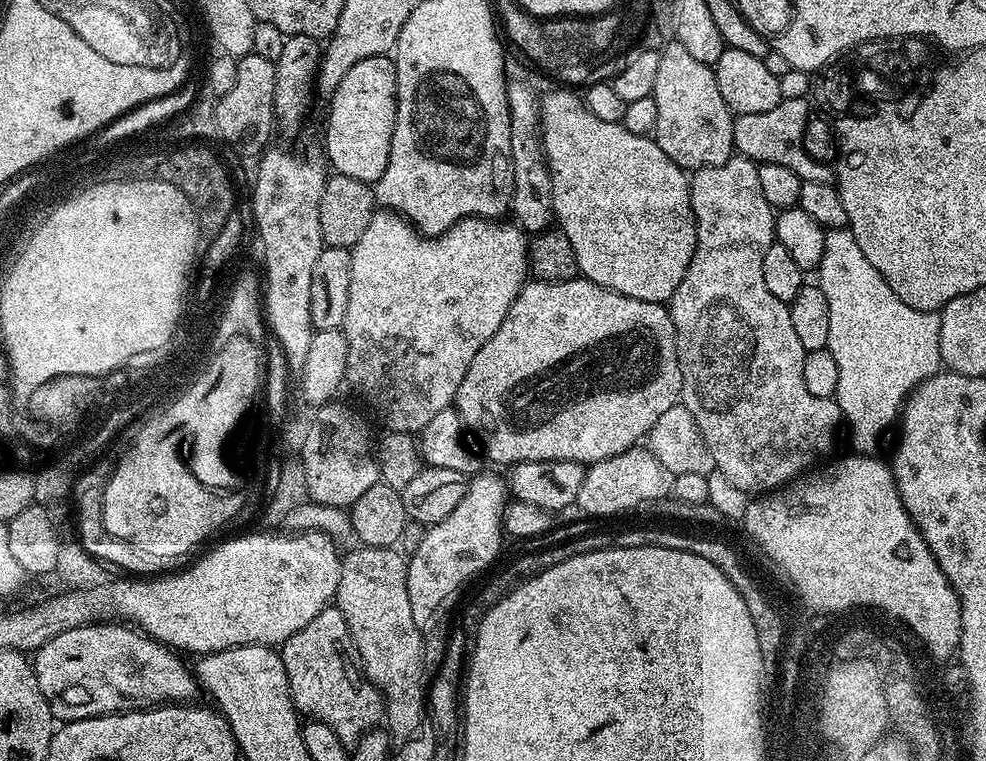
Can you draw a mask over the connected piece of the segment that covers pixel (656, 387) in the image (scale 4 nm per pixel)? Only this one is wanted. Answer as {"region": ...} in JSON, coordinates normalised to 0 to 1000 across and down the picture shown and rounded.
{"region":[[[585,365],[583,368],[545,368],[532,372],[525,386],[521,402],[517,402],[517,413],[501,434],[501,444],[481,465],[477,476],[477,486],[473,486],[473,497],[469,497],[469,507],[465,507],[462,543],[467,555],[476,569],[479,568],[491,582],[490,598],[503,610],[522,612],[533,607],[550,607],[551,604],[573,604],[590,611],[605,610],[608,604],[623,602],[623,597],[631,597],[637,589],[644,589],[656,574],[658,565],[667,555],[673,540],[680,534],[691,530],[692,486],[686,453],[686,435],[682,422],[682,411],[672,398],[651,397],[647,392],[639,392],[635,386],[627,386],[618,378],[603,373],[601,368]]]}

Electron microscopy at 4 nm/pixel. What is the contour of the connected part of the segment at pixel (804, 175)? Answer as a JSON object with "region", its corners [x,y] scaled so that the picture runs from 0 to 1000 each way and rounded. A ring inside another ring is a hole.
{"region":[[[792,130],[785,145],[776,145],[774,150],[753,150],[742,159],[744,171],[744,194],[749,204],[758,205],[768,216],[788,216],[805,223],[814,238],[845,240],[846,226],[839,214],[827,212],[817,200],[814,191],[814,173],[822,156],[819,137],[815,131]]]}

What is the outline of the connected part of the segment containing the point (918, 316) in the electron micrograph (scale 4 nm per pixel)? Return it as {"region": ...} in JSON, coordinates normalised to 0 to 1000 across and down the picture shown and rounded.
{"region":[[[846,300],[837,304],[834,344],[830,350],[832,368],[830,376],[834,386],[838,386],[838,397],[842,402],[842,444],[839,460],[846,465],[846,476],[850,476],[850,512],[847,528],[852,535],[852,545],[858,558],[858,568],[864,572],[864,583],[869,595],[884,597],[889,593],[892,577],[901,561],[910,556],[911,548],[925,515],[937,499],[941,499],[954,488],[953,456],[953,413],[952,410],[936,410],[927,407],[927,402],[919,402],[907,381],[882,350],[878,334],[874,334],[874,323],[870,323],[870,313],[860,300]]]}

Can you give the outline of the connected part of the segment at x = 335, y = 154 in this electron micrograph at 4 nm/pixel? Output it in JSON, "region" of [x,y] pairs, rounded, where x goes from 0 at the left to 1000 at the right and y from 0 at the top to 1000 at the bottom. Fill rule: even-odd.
{"region":[[[399,75],[367,76],[363,87],[355,87],[355,92],[351,92],[351,102],[347,102],[347,108],[335,122],[335,131],[337,138],[333,142],[328,194],[332,214],[344,230],[377,242],[387,234],[396,208],[402,159],[402,87]]]}

